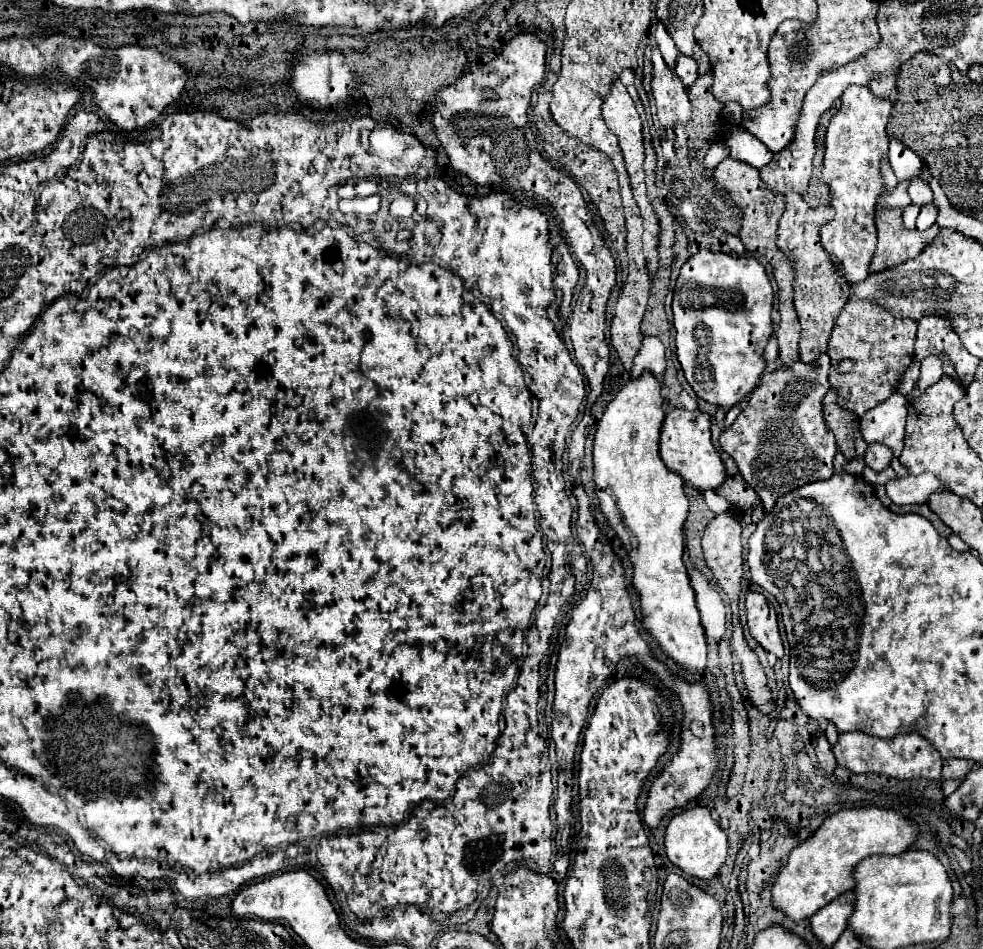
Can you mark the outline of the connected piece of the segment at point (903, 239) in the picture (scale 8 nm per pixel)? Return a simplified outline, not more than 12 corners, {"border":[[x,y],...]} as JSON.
{"border":[[877,207],[871,273],[917,257],[939,227],[907,231],[903,209]]}

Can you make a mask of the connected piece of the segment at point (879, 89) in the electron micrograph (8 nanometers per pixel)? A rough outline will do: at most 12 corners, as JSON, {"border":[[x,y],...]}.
{"border":[[898,74],[877,75],[870,89],[877,97],[889,97]]}

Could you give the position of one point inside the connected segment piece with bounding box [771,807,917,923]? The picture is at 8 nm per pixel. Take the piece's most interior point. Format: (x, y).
(819, 870)

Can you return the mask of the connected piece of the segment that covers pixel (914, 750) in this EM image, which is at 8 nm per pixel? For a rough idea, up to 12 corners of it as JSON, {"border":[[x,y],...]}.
{"border":[[839,733],[837,765],[893,779],[941,779],[943,759],[917,733]]}

